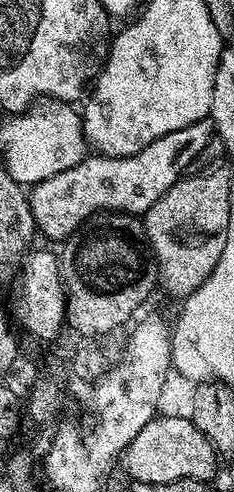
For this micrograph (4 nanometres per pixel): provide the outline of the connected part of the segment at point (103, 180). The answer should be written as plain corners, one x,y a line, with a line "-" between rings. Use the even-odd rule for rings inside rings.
211,118
194,121
194,125
186,125
186,129
174,129
174,133
166,133
166,137
158,137
158,141
150,141
146,149
134,153
130,157
112,159
108,155
89,154
78,165
70,169
62,169
62,173
54,173
54,177
46,177
46,181
35,184
28,195
28,204
36,222
37,232
48,239
63,241
76,232
92,215
102,211
121,211
124,215
143,216
145,211
166,193
185,174
186,165
199,155
214,134

